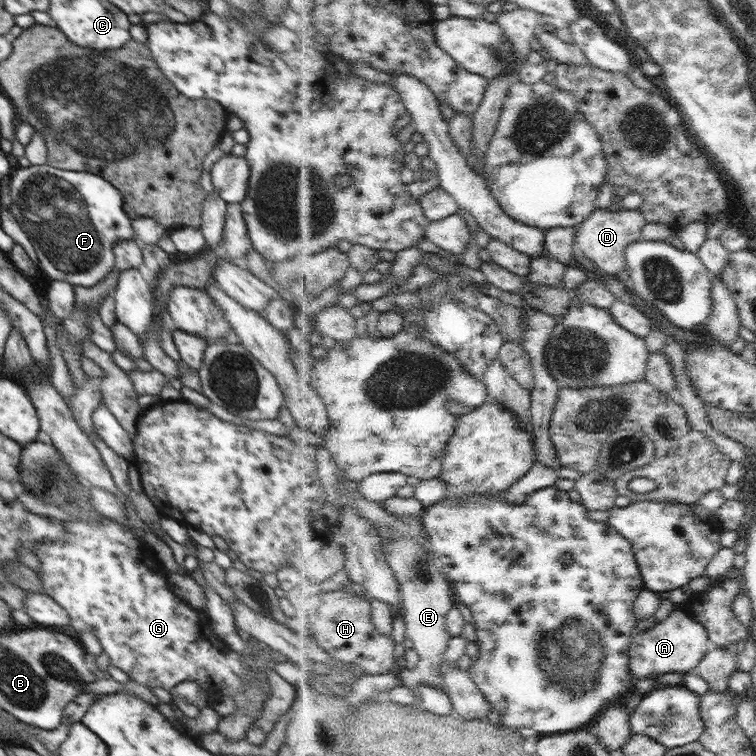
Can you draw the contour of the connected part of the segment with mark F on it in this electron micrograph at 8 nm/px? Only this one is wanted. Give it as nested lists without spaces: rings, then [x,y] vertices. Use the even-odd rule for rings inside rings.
[[[31,164],[21,167],[12,176],[10,196],[9,210],[35,248],[40,273],[50,280],[64,280],[75,286],[90,288],[104,280],[115,268],[114,244],[122,240],[138,239],[132,229],[132,219],[125,211],[121,192],[96,174],[58,170],[49,164]]]

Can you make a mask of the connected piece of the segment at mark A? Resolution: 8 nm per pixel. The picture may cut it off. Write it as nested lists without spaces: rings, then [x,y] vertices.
[[[678,606],[669,617],[655,627],[636,632],[631,642],[632,672],[638,680],[642,677],[682,672],[688,674],[705,660],[712,644],[711,634],[702,622],[695,619],[686,609]]]

